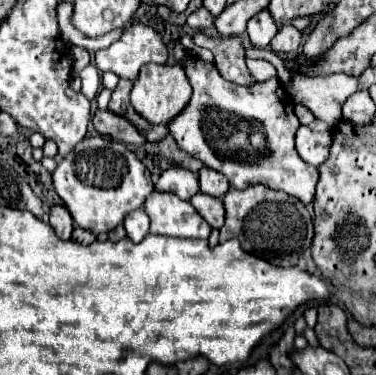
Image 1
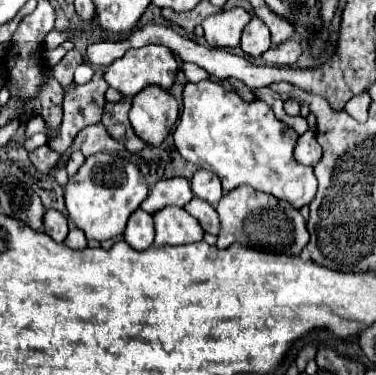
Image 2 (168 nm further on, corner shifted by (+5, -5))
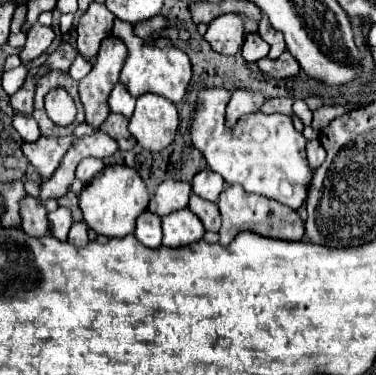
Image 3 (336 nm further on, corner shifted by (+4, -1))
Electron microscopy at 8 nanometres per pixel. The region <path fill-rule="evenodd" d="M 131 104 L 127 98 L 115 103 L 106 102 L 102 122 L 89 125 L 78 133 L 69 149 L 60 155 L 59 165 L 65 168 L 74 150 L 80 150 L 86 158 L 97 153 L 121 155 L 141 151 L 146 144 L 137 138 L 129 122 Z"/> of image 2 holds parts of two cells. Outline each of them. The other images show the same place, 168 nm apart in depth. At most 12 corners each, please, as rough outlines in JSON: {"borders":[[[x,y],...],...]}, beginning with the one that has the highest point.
{"borders":[[[106,102],[102,124],[125,153],[146,146],[128,119],[132,102]],[[102,122],[78,133],[60,155],[66,167],[74,150],[86,158],[97,153],[118,155],[124,146],[107,134]]]}

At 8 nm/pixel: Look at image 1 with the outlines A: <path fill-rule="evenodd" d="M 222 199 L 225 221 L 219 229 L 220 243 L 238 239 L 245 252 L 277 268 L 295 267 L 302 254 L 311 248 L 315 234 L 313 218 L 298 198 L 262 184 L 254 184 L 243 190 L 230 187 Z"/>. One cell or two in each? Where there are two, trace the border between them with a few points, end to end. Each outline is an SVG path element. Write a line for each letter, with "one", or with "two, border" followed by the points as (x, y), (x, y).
A: one

